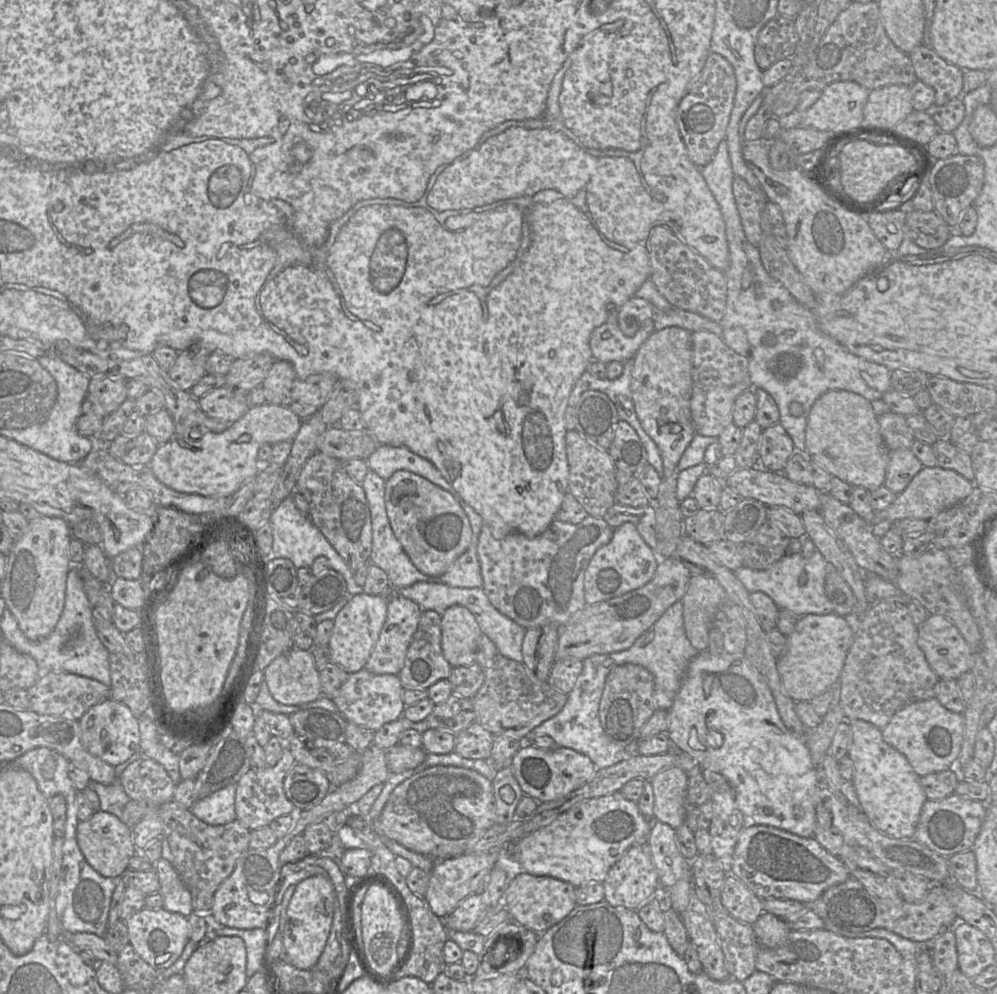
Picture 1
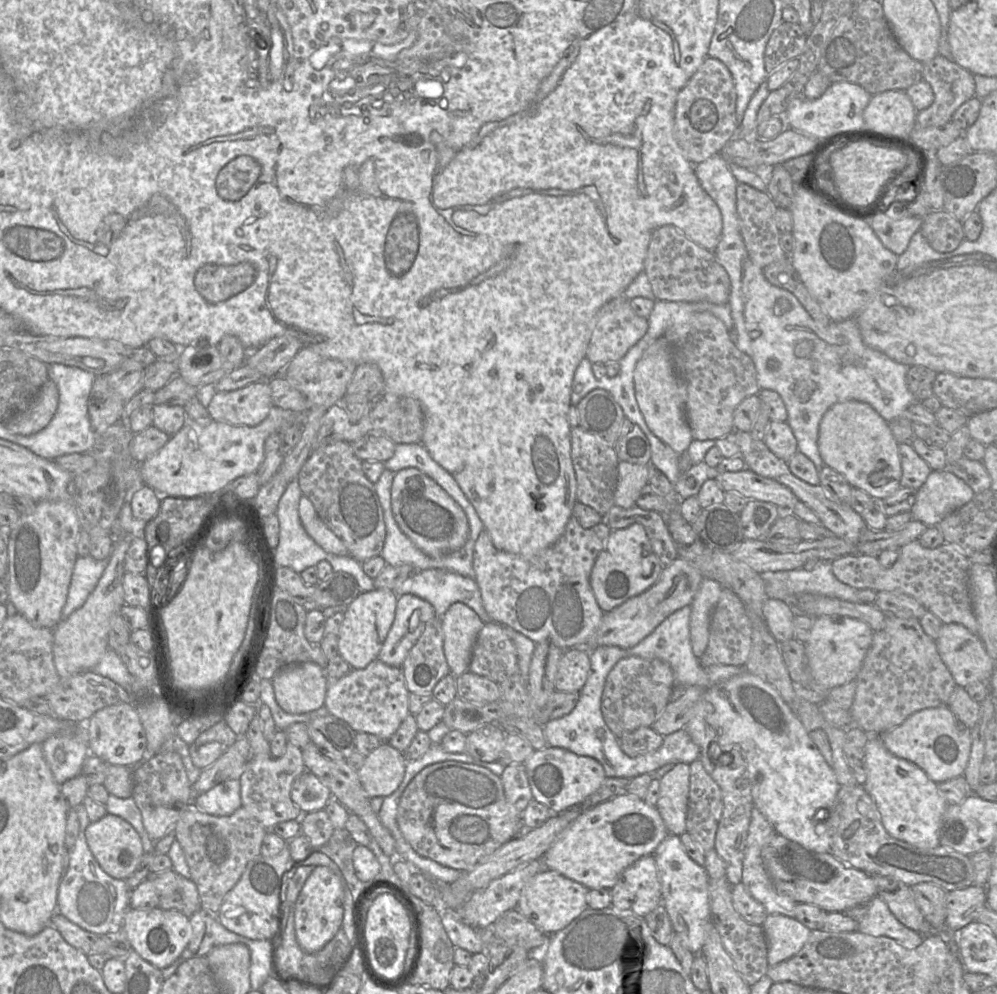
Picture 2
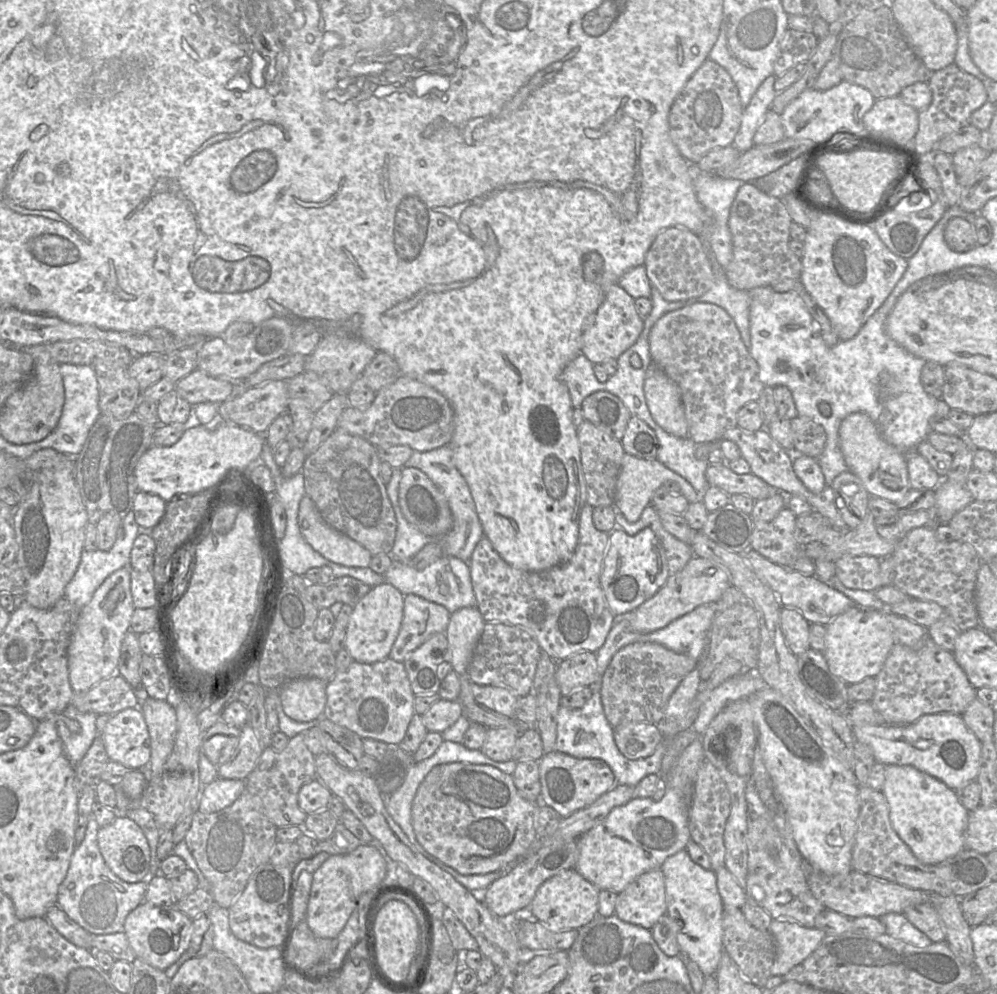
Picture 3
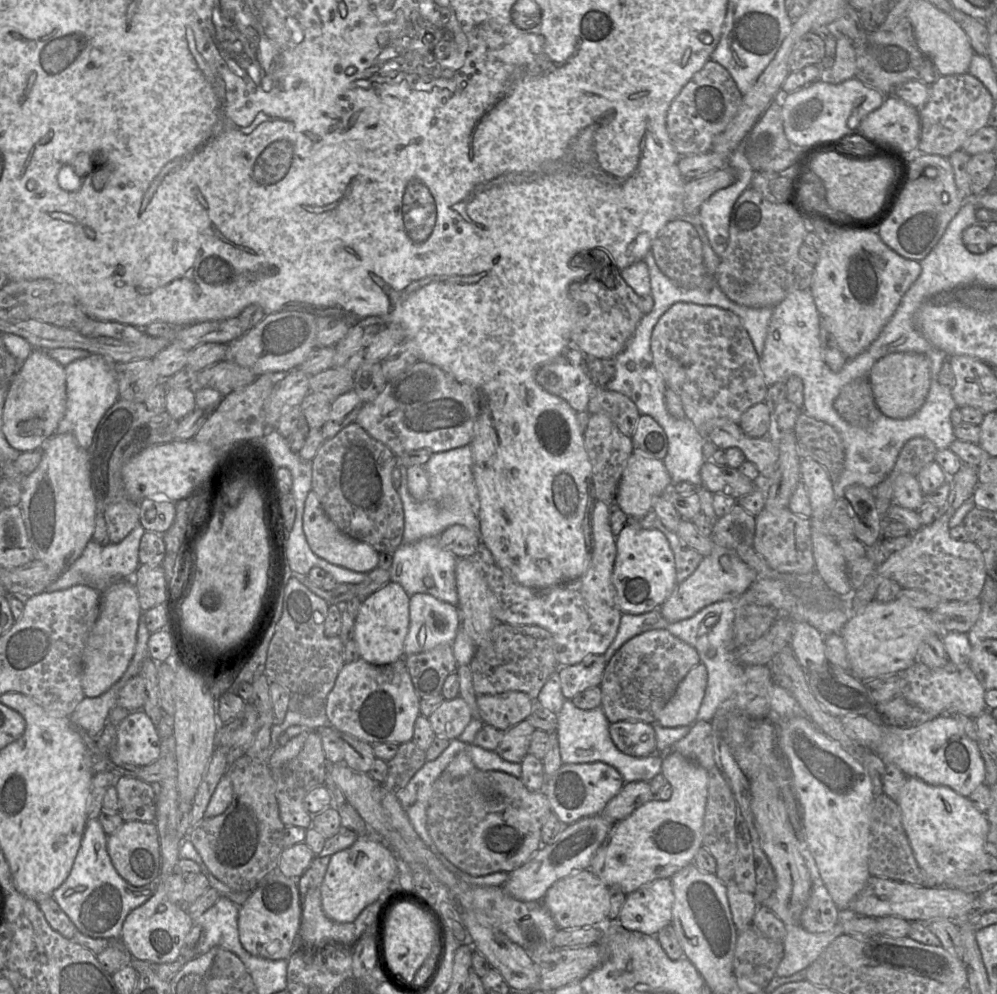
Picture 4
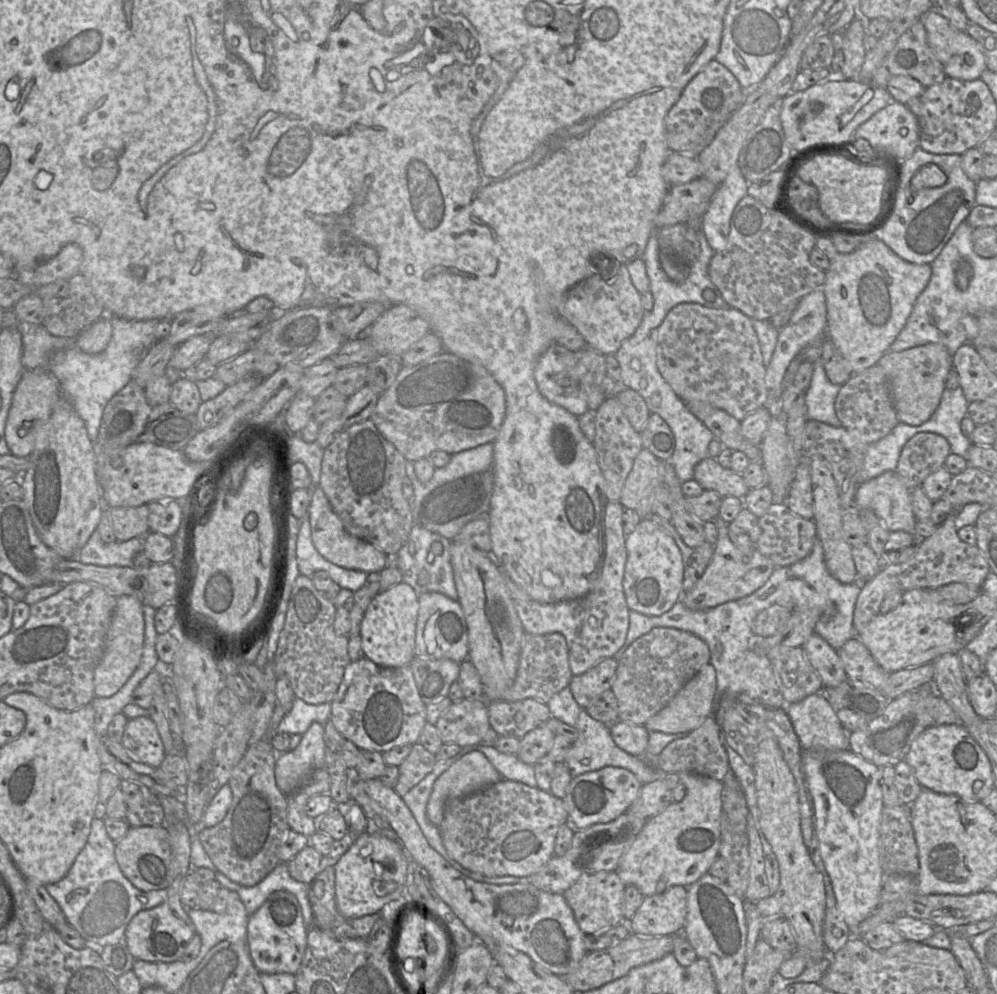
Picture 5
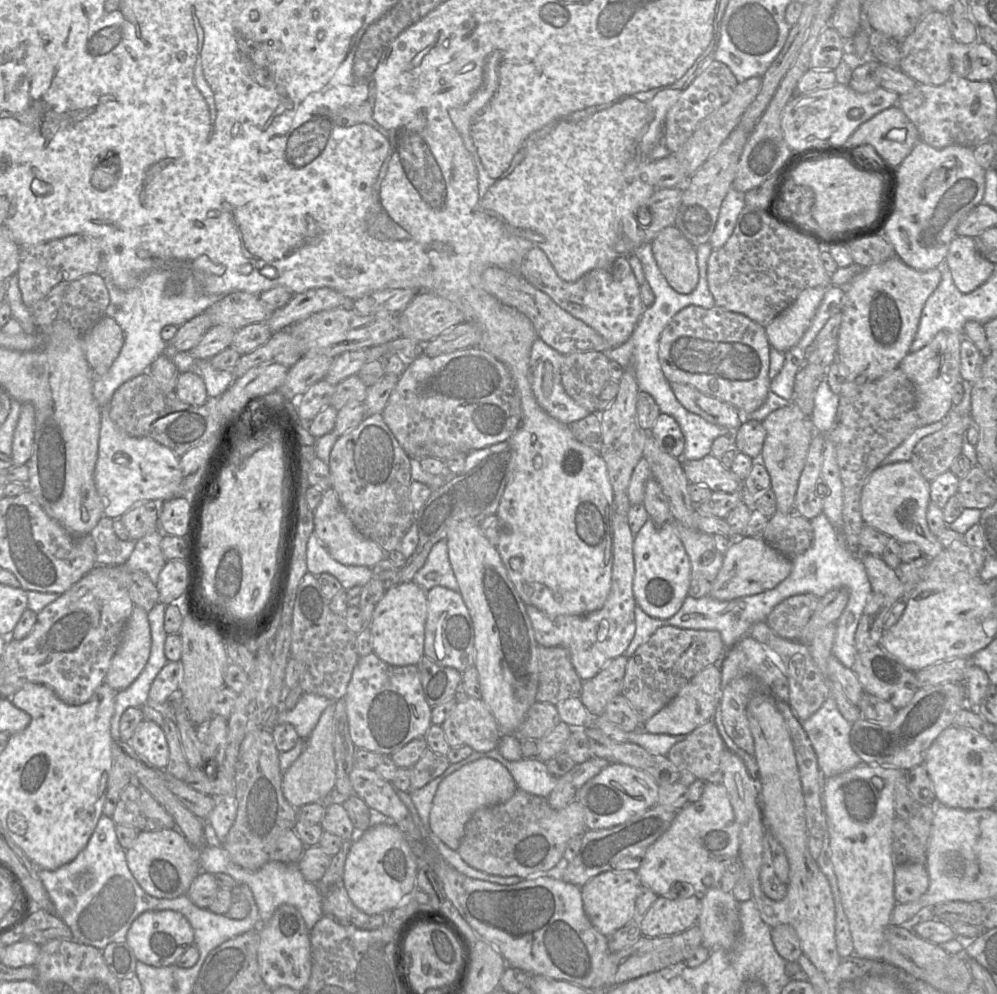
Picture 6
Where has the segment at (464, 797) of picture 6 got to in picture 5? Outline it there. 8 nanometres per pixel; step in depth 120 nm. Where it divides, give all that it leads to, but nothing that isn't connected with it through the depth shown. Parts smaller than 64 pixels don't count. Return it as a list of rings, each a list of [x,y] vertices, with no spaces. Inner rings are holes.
[[[483,753],[465,754],[435,781],[426,808],[429,821],[439,827],[450,800],[468,796],[502,779]]]

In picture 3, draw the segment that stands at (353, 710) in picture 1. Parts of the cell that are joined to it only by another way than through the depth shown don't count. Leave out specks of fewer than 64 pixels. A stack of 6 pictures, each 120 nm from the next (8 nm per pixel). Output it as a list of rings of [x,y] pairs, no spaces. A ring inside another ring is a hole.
[[[386,658],[364,664],[353,661],[345,671],[337,671],[326,684],[326,719],[348,728],[362,739],[370,738],[397,746],[406,734],[415,713],[415,694],[403,662]]]

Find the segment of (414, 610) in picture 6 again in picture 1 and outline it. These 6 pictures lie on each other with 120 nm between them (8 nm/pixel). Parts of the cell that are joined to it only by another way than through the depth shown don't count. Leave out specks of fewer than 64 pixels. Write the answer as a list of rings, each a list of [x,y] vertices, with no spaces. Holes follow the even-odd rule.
[[[360,593],[349,596],[349,600],[334,618],[334,626],[328,647],[330,661],[347,673],[355,673],[365,667],[379,638],[387,615],[388,596]]]

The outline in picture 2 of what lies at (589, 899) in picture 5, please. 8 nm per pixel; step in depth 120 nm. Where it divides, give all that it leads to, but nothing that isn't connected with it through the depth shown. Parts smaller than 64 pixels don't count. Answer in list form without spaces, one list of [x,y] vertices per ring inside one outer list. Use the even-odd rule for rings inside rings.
[[[553,870],[532,877],[524,886],[516,910],[544,934],[552,935],[577,918],[586,908],[588,888]]]

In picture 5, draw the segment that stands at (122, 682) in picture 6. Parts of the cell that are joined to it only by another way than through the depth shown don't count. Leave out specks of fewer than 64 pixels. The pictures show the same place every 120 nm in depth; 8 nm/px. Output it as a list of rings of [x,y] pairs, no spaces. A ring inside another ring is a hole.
[[[134,596],[117,597],[116,608],[105,639],[104,654],[94,671],[95,697],[111,697],[125,685],[140,663],[144,640],[145,620],[142,602]]]

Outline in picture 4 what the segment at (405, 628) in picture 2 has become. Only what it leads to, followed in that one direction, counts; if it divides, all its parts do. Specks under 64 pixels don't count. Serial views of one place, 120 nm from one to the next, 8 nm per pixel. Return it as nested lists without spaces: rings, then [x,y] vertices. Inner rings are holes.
[[[422,593],[410,596],[409,618],[404,656],[426,652],[439,644],[452,644],[462,622],[458,606]]]

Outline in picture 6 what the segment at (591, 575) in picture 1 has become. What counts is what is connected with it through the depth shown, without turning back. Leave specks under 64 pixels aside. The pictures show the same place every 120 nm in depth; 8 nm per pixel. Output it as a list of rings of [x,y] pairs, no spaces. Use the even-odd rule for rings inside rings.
[[[649,518],[634,535],[633,557],[635,573],[632,589],[636,604],[651,617],[671,618],[688,596],[691,574],[689,557],[672,524],[656,524]]]

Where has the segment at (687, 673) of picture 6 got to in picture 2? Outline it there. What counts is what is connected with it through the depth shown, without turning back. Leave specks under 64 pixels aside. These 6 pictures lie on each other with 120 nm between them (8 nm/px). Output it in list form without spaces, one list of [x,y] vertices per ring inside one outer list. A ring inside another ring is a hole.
[[[628,656],[619,660],[609,672],[601,702],[604,721],[619,740],[640,727],[651,727],[671,699],[674,674],[666,662]]]

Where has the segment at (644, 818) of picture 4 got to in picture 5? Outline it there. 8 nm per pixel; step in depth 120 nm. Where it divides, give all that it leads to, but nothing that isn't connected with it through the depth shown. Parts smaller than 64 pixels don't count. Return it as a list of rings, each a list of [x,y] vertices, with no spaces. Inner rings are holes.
[[[679,772],[678,776],[686,788],[684,798],[647,820],[616,869],[626,886],[635,886],[645,897],[661,894],[675,885],[693,884],[708,873],[719,856],[723,782],[692,772]]]

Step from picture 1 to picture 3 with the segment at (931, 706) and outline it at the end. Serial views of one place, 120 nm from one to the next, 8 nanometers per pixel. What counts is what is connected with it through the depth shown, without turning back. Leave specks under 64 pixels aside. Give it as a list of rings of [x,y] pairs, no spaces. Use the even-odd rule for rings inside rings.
[[[925,714],[906,725],[852,726],[852,734],[855,741],[870,747],[876,762],[880,764],[913,766],[943,782],[953,791],[976,782],[980,767],[981,742],[967,728],[961,714]]]

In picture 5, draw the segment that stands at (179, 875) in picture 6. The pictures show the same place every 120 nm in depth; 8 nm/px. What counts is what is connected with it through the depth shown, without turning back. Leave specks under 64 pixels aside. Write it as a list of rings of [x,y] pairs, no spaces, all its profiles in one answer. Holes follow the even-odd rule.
[[[130,826],[127,833],[115,842],[115,859],[122,874],[139,890],[165,890],[172,882],[172,851],[168,831],[164,826]]]

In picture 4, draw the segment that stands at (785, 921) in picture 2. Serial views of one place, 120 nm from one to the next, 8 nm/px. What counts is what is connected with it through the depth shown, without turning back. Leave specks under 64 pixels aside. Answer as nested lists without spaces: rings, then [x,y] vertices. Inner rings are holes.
[[[839,923],[825,933],[810,933],[801,925],[786,926],[786,936],[782,941],[784,956],[775,976],[789,977],[806,970],[841,933]]]

